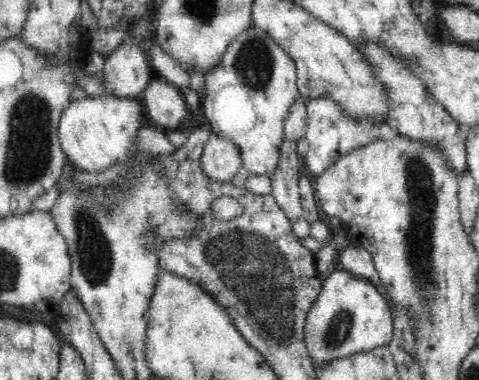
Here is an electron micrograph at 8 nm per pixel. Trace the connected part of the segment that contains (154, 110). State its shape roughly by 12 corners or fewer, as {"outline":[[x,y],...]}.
{"outline":[[154,78],[143,92],[145,117],[165,131],[187,113],[181,90]]}

